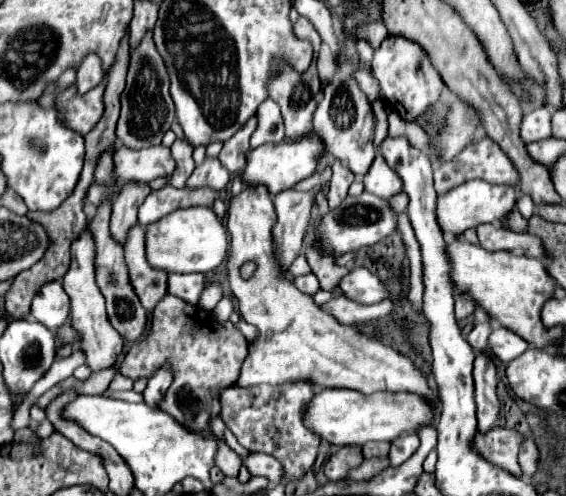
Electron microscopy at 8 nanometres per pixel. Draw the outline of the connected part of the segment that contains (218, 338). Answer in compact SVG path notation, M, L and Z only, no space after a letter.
M165 295L153 309L151 333L131 347L121 369L123 375L137 381L151 377L157 367L171 359L175 381L157 407L171 413L177 421L183 421L183 425L191 425L191 429L209 429L209 417L219 415L219 391L235 383L245 357L245 337L233 323L221 325L211 313L179 301L179 297Z

